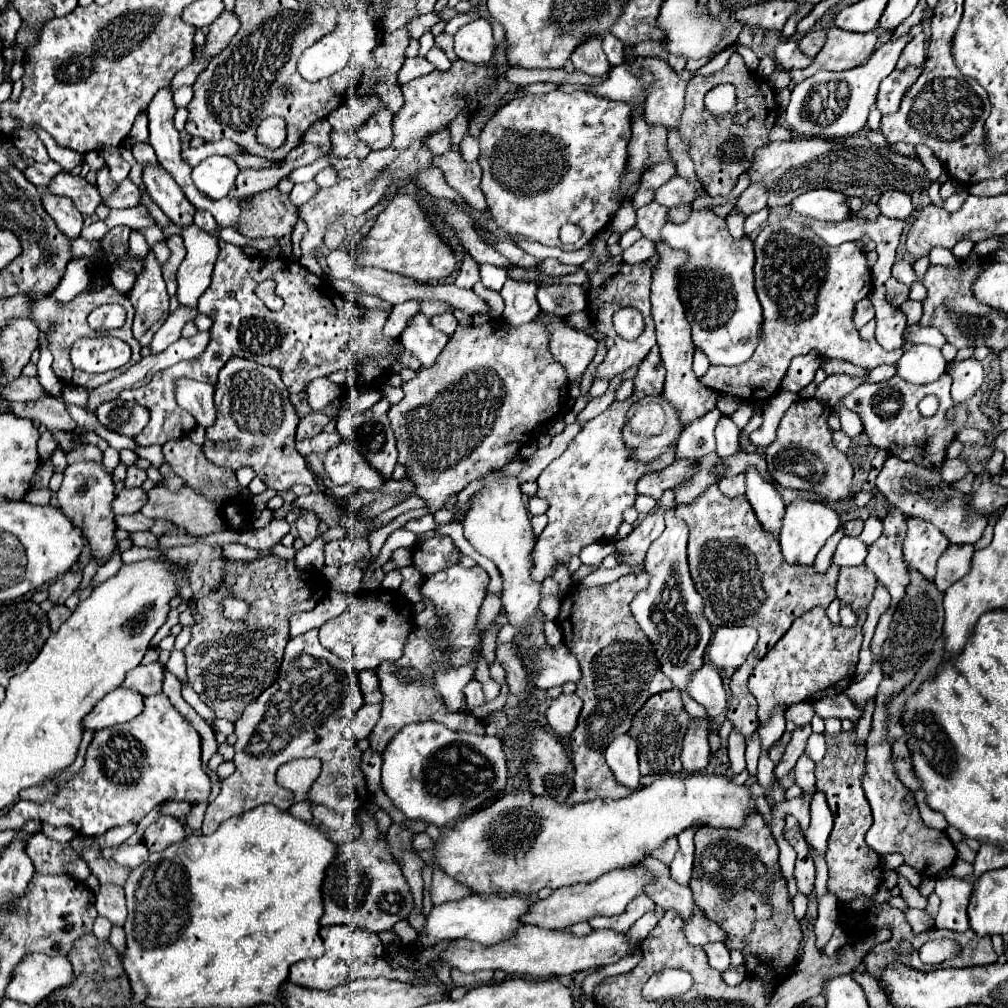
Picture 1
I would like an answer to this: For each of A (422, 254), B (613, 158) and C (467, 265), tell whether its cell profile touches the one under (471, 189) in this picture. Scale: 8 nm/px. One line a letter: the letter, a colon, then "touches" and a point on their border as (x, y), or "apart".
A: apart
B: touches (480, 185)
C: apart

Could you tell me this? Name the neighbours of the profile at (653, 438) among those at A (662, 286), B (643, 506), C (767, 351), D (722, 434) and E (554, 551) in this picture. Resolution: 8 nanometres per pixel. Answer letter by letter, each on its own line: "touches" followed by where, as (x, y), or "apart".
A: touches (675, 408)
B: apart
C: apart
D: apart
E: touches (629, 445)

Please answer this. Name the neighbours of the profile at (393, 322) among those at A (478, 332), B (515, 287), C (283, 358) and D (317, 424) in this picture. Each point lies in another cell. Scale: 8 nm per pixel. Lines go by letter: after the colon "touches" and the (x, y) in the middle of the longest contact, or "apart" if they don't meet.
A: apart
B: apart
C: touches (384, 330)
D: apart

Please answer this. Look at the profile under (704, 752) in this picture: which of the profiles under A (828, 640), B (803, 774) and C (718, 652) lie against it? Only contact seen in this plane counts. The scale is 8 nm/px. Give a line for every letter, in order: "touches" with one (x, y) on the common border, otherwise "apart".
A: apart
B: apart
C: apart

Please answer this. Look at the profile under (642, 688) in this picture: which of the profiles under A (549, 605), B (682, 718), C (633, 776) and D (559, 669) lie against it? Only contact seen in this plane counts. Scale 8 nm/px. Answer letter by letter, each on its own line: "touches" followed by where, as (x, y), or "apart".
A: touches (559, 609)
B: touches (644, 703)
C: touches (610, 768)
D: touches (576, 660)

